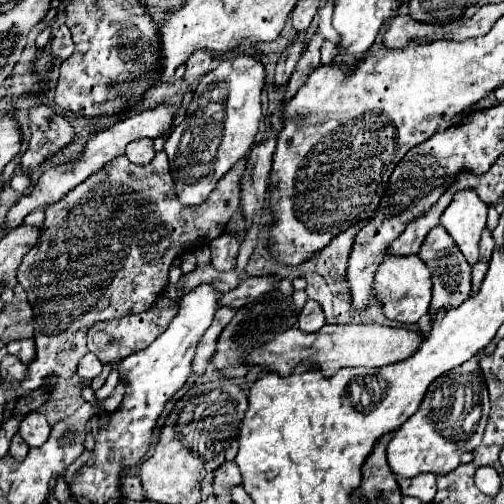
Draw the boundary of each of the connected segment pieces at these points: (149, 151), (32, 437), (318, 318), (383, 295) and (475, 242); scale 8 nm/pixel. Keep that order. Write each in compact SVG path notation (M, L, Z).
M145 138L145 140L135 140L135 142L131 142L131 144L127 146L125 156L127 156L129 160L133 160L135 164L149 164L149 162L153 160L153 156L155 156L153 142L151 142L149 138Z
M39 412L27 414L19 426L19 434L23 436L27 446L31 446L31 448L45 444L45 440L49 438L49 432L51 432L51 428L49 428L45 416Z
M309 300L299 316L299 330L301 332L317 332L321 330L321 326L325 326L325 316L323 316L323 310L319 306L319 302L315 300Z
M387 256L375 272L373 290L375 290L375 298L381 304L383 314L389 320L401 324L417 324L419 318L429 310L431 272L419 256Z
M473 190L457 192L451 206L441 216L441 226L457 242L459 250L473 266L479 262L479 240L487 224L487 204Z

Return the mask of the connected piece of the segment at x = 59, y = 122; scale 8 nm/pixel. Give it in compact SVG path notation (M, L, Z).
M39 104L31 108L31 140L29 150L23 154L21 166L25 172L33 172L39 168L39 164L45 162L45 158L59 148L73 142L75 130L69 126L69 122L55 114L51 108Z

